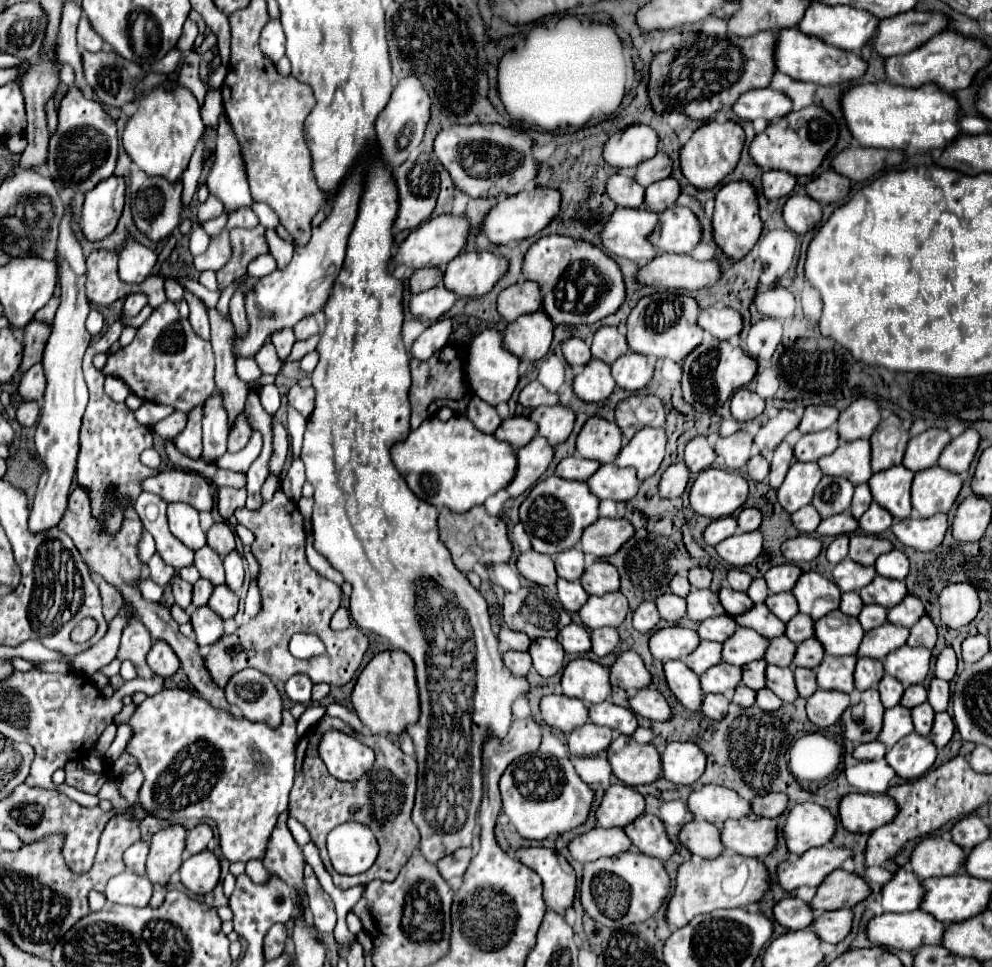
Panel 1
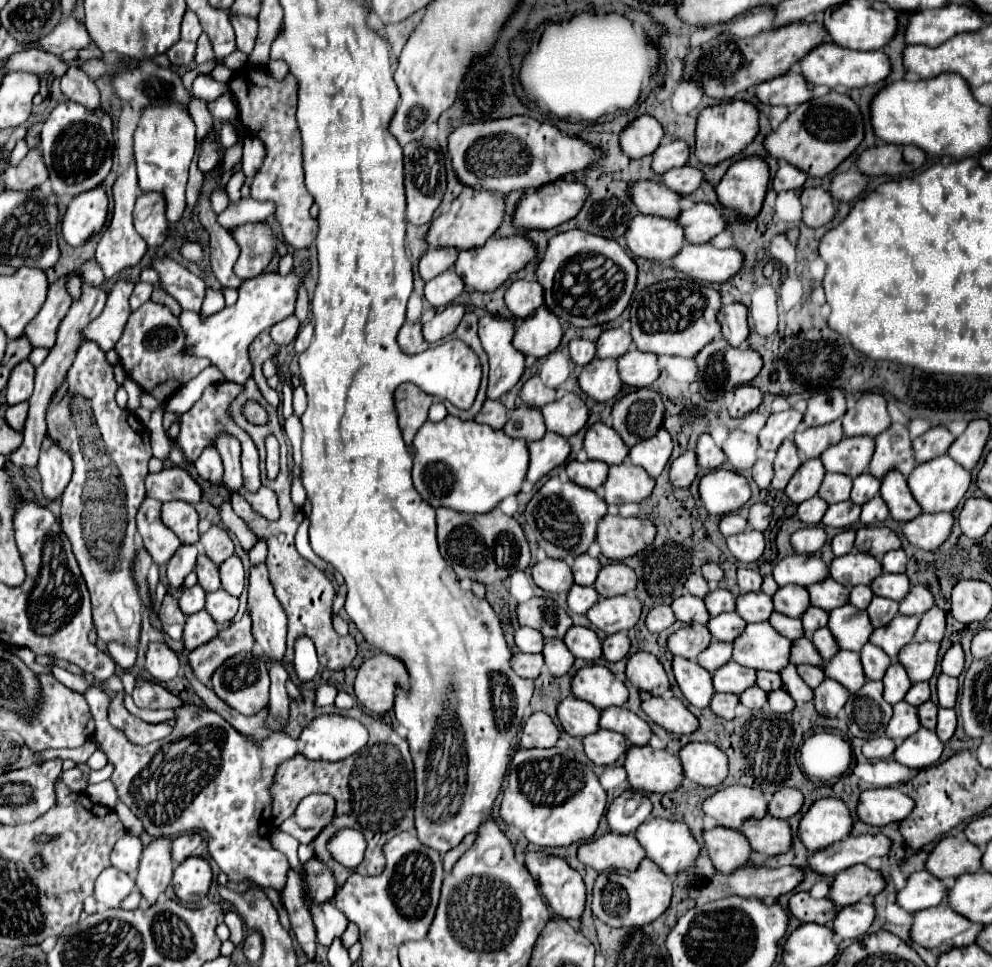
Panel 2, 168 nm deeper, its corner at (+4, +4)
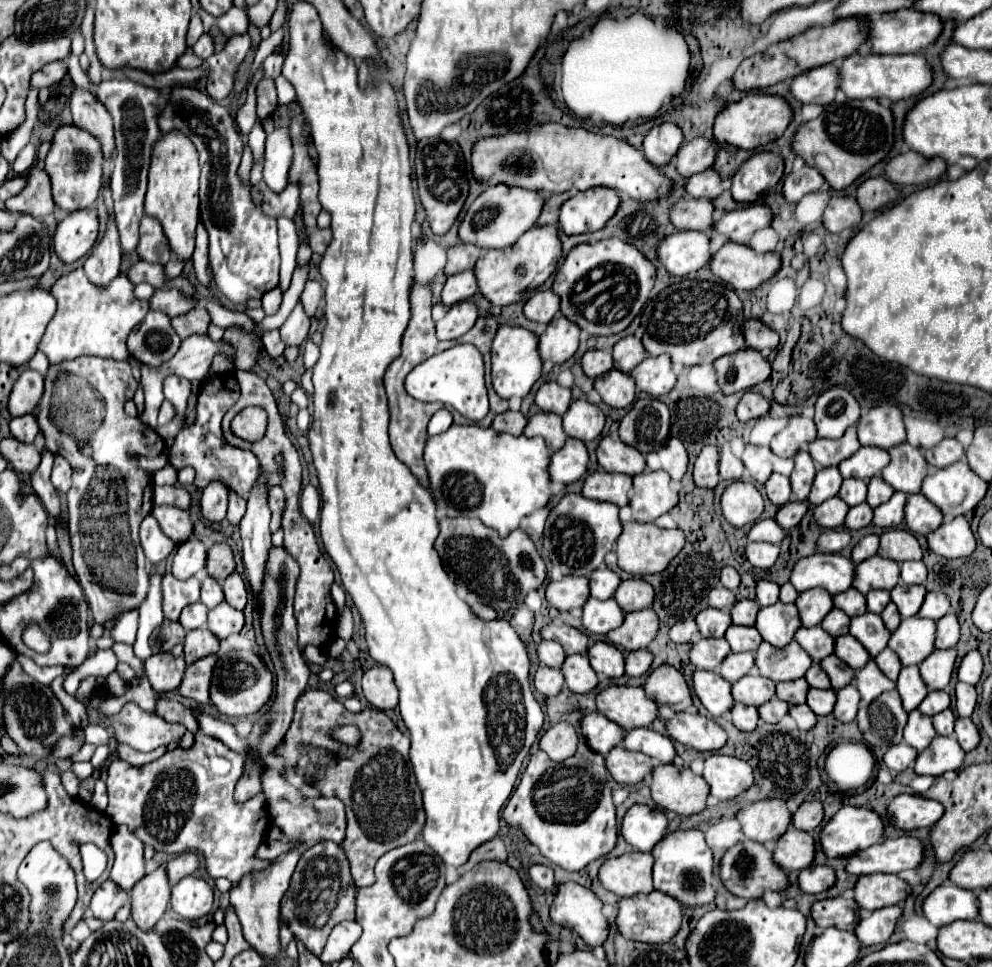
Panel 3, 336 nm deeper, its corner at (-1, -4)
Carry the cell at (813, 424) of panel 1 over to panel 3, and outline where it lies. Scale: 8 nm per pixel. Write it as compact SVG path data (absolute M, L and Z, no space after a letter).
M834 387L822 393L816 401L816 429L818 437L838 439L844 431L860 419L860 405L844 387Z

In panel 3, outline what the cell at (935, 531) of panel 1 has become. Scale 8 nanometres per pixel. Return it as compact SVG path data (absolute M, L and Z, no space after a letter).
M964 517L944 521L942 527L926 535L928 547L940 557L968 557L974 551L976 539L970 531L970 523Z

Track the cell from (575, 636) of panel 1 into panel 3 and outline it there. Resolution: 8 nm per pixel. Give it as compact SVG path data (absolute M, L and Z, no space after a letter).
M598 641L588 647L586 655L596 673L604 673L608 677L624 675L624 655L614 645Z

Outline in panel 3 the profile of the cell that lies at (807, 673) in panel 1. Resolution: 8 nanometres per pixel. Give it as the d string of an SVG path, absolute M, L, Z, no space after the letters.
M812 663L812 667L806 671L804 679L810 683L810 687L816 689L830 689L830 679L826 677L826 673L822 671L822 667L818 663Z

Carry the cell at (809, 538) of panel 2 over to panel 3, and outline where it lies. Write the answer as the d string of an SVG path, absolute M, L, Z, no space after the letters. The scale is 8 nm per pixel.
M842 529L842 531L826 531L818 537L818 551L822 553L838 553L840 549L844 549L850 543L850 531Z

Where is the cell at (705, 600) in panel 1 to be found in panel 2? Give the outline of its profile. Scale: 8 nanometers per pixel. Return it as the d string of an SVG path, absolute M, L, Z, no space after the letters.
M717 589L713 591L711 595L705 597L705 603L709 607L709 613L715 617L715 615L721 615L725 611L735 611L735 595L727 589Z

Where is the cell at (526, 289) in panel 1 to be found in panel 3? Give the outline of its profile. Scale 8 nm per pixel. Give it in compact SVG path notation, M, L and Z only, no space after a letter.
M536 291L522 307L524 317L530 321L538 321L538 323L548 323L554 313L558 313L560 307L560 299L556 293L552 291Z

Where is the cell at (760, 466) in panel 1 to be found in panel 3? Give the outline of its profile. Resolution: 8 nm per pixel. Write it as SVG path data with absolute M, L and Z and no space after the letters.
M772 473L770 479L764 483L764 489L766 489L766 495L768 499L774 503L774 505L786 505L790 501L790 481L788 477L780 475L780 473Z

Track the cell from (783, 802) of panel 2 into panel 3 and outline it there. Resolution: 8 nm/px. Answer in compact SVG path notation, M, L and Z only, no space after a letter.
M808 801L808 803L802 803L796 813L792 815L792 825L796 829L802 829L802 831L812 831L814 827L820 825L824 813L822 813L822 803L818 801Z

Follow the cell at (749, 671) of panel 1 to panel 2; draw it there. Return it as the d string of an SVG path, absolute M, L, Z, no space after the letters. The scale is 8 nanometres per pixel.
M757 671L757 685L763 689L763 691L775 691L775 689L781 689L783 687L783 681L781 681L781 675L779 673L771 673L771 671Z

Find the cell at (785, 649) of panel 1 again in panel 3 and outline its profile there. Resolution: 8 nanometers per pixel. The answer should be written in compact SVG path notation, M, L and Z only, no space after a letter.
M828 655L826 659L822 659L822 661L820 661L820 667L822 667L822 669L826 671L826 675L830 677L832 689L840 689L840 687L848 685L848 683L852 681L852 677L854 677L854 671L852 671L846 663L838 661L836 655Z

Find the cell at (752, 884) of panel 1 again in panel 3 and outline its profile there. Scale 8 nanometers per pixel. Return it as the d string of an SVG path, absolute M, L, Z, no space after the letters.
M806 867L798 875L798 887L802 893L822 893L834 885L834 869L830 867Z

